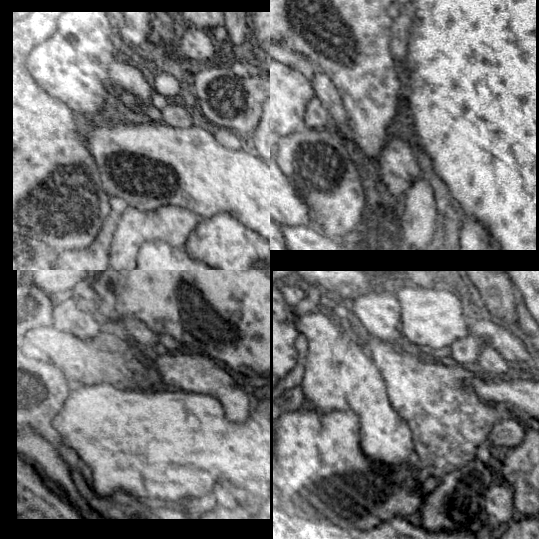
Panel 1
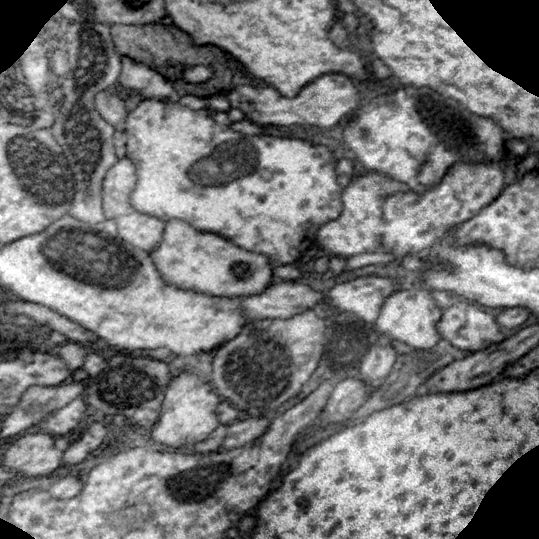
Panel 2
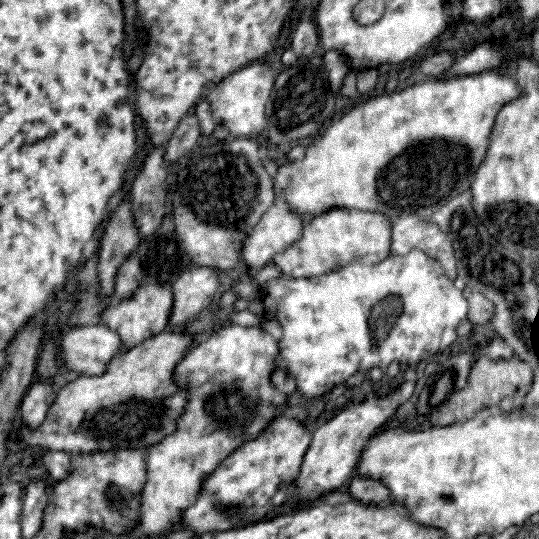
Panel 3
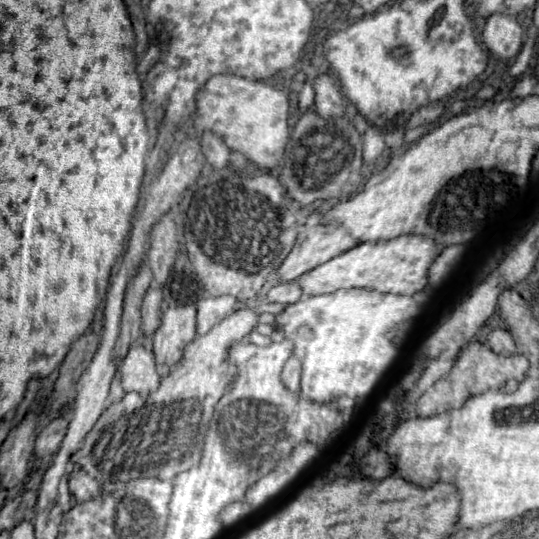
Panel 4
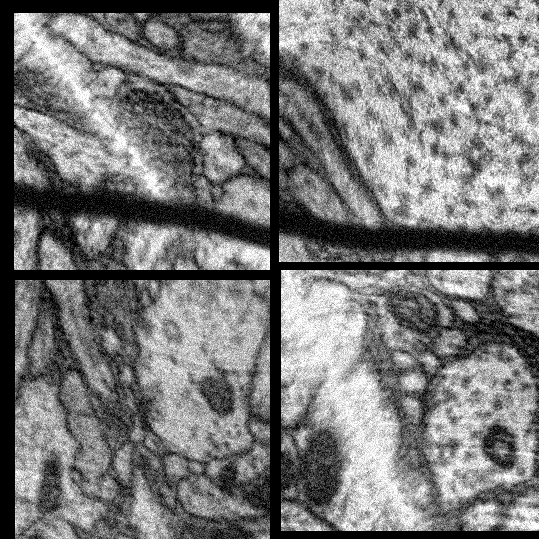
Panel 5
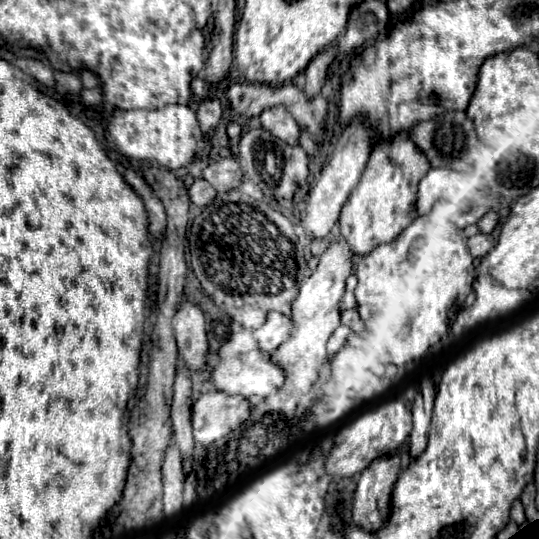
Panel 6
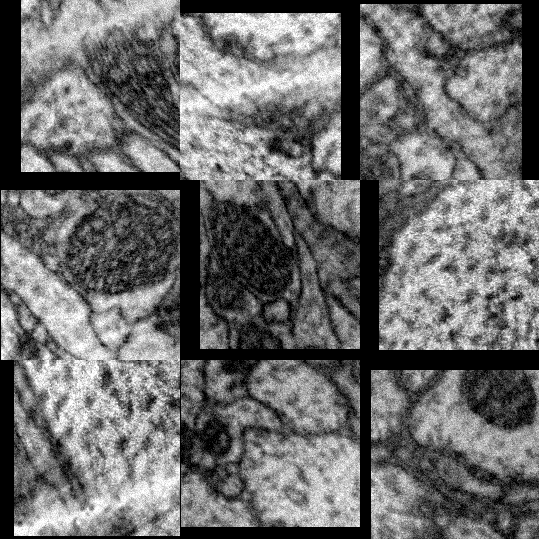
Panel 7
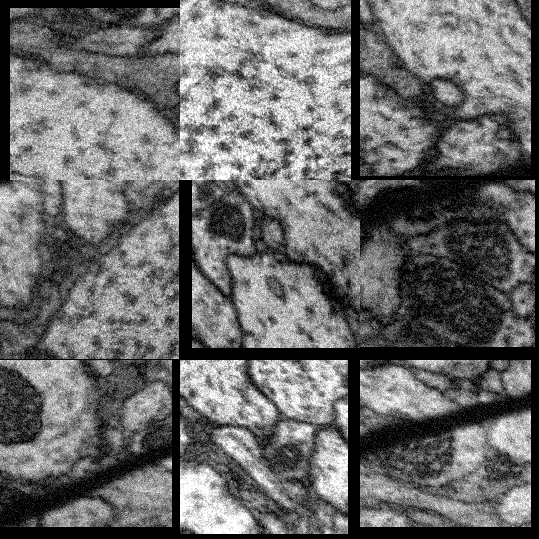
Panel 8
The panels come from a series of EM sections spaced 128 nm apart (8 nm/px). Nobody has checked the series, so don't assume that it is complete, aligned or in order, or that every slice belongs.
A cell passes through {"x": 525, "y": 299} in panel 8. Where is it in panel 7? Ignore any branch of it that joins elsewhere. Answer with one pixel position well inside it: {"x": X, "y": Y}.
{"x": 281, "y": 311}

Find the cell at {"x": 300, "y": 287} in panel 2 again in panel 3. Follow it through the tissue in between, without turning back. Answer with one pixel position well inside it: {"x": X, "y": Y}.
{"x": 280, "y": 225}

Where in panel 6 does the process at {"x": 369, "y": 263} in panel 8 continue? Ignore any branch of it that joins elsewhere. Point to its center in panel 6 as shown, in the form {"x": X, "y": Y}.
{"x": 214, "y": 416}

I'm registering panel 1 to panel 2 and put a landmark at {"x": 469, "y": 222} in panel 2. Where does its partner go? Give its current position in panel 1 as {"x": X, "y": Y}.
{"x": 402, "y": 425}

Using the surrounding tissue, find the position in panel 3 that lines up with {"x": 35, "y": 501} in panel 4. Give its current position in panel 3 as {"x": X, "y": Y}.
{"x": 22, "y": 492}

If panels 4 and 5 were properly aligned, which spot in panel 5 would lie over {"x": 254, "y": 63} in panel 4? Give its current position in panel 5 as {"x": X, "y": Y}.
{"x": 506, "y": 286}

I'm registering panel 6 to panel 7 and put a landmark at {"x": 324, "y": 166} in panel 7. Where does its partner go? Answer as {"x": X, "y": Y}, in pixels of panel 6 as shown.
{"x": 438, "y": 419}

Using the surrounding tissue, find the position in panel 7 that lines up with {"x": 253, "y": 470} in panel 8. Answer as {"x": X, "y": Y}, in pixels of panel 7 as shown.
{"x": 432, "y": 501}

